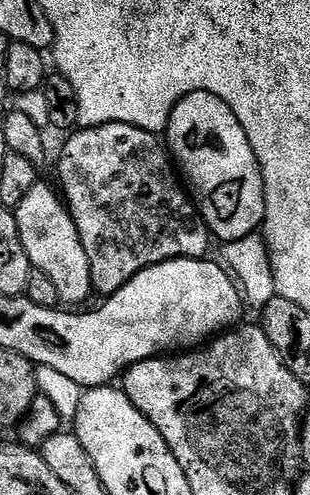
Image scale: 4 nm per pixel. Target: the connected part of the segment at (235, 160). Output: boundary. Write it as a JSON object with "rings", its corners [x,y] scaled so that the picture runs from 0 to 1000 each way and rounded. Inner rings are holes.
{"rings":[[[648,182],[613,186],[613,194],[574,202],[542,244],[535,295],[671,457],[674,471],[694,483],[700,479],[713,491],[787,483],[848,455],[855,380],[832,315],[819,315],[819,299],[806,299],[806,281],[794,277],[781,251],[768,251],[768,234],[745,222],[742,210],[729,210],[729,202]]]}

